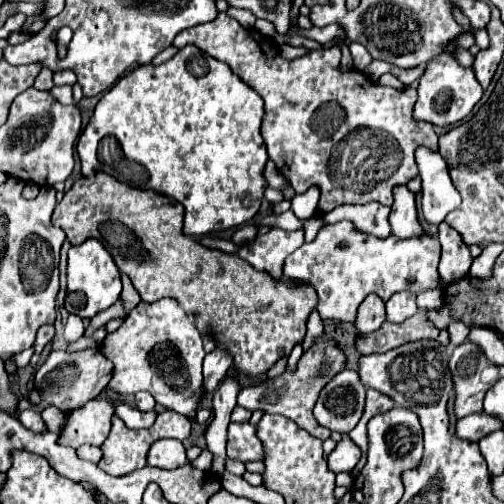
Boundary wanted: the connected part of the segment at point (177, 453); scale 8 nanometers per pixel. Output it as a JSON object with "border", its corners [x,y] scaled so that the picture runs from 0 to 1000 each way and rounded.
{"border":[[[315,873],[315,877],[308,877],[296,893],[292,921],[312,925],[312,929],[331,929],[331,933],[371,921],[371,901],[367,901],[359,873]]]}

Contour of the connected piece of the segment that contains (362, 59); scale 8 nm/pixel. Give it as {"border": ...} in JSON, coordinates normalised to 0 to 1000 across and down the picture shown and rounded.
{"border":[[[704,83],[700,87],[700,119],[704,119],[704,135],[720,139],[736,123],[736,107],[728,103],[728,95],[720,95],[720,87]]]}

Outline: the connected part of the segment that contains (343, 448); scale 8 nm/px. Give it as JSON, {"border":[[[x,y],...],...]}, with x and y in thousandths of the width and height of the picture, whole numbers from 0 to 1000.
{"border":[[[681,865],[681,873],[669,881],[669,889],[649,905],[649,925],[665,940],[696,937],[712,913],[716,913],[712,889],[704,889],[704,881],[696,881],[692,865]]]}

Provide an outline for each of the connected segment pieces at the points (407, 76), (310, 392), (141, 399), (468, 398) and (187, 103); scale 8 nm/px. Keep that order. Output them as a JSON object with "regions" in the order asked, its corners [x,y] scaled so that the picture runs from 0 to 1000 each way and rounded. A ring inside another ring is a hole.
{"regions":[[[[780,131],[776,147],[784,147],[784,151],[804,167],[804,171],[812,171],[812,167],[819,167],[823,159],[831,159],[831,155],[835,155],[839,139],[843,139],[843,131],[831,131],[831,135],[819,135],[819,139],[800,139],[800,135]]],[[[641,667],[629,683],[621,683],[617,690],[609,690],[601,698],[601,706],[593,710],[585,734],[565,734],[558,746],[550,750],[530,750],[518,746],[506,762],[486,766],[482,778],[474,782],[470,802],[490,810],[490,813],[518,813],[526,821],[558,821],[573,833],[581,833],[593,849],[609,853],[617,865],[633,869],[633,873],[649,873],[657,865],[653,849],[641,849],[629,841],[625,825],[621,825],[621,806],[633,790],[633,778],[641,774],[641,766],[677,734],[685,734],[688,726],[688,706],[685,694],[661,675]]],[[[272,778],[268,782],[268,794],[272,794],[272,810],[292,817],[292,813],[304,813],[308,810],[308,790],[296,782],[296,778]]],[[[923,675],[899,694],[899,706],[891,714],[891,734],[899,742],[903,758],[903,821],[907,829],[931,825],[935,817],[958,813],[958,786],[974,762],[954,754],[954,738],[962,726],[974,722],[958,694],[938,683],[935,675]]],[[[367,91],[367,95],[351,99],[351,107],[339,119],[331,119],[315,131],[292,127],[292,131],[276,131],[276,135],[260,139],[220,179],[212,179],[200,190],[200,198],[192,202],[173,254],[157,270],[153,306],[161,313],[165,349],[185,345],[188,337],[204,337],[204,341],[228,349],[236,361],[248,361],[256,369],[272,369],[280,377],[312,377],[312,381],[323,381],[327,389],[339,389],[351,401],[359,401],[367,413],[363,462],[371,468],[399,468],[399,464],[415,464],[415,460],[431,460],[431,456],[442,460],[442,456],[466,452],[466,448],[498,437],[510,425],[522,381],[530,373],[530,357],[522,353],[522,333],[530,321],[530,294],[526,294],[522,274],[518,274],[518,238],[522,238],[522,198],[498,171],[490,171],[470,147],[462,147],[446,123],[427,119],[423,111],[395,99],[391,91]],[[486,389],[498,389],[498,409],[482,409]]]]}

